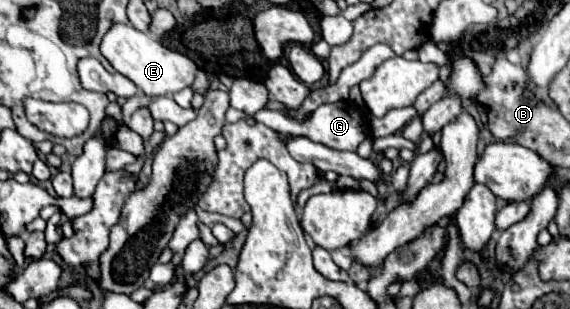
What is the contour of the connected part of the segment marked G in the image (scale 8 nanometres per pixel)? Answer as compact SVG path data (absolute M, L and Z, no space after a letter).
M343 100L343 102L335 102L335 104L323 104L305 122L295 122L295 120L287 118L283 112L277 112L277 110L259 110L253 118L257 122L263 122L265 126L281 132L281 134L307 136L313 142L325 144L325 146L335 148L335 150L351 150L351 152L355 152L357 146L367 138L367 122L365 122L361 110L351 100Z

